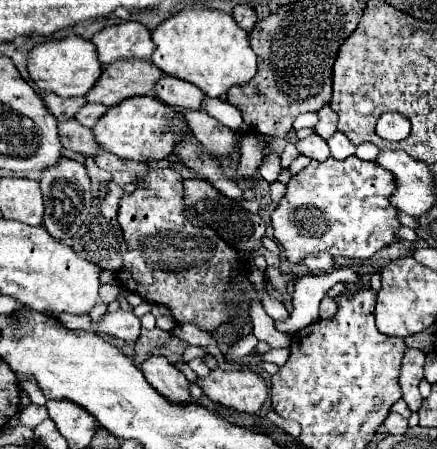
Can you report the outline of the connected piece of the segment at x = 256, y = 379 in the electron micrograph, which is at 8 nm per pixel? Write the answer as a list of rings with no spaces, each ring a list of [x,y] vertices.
[[[214,369],[214,371],[210,371],[208,377],[200,379],[200,387],[202,387],[204,395],[210,401],[226,405],[226,407],[234,407],[234,409],[244,411],[244,413],[260,411],[264,407],[266,399],[268,399],[268,393],[270,393],[268,381],[260,373],[256,373],[256,371],[224,371],[224,369]]]

